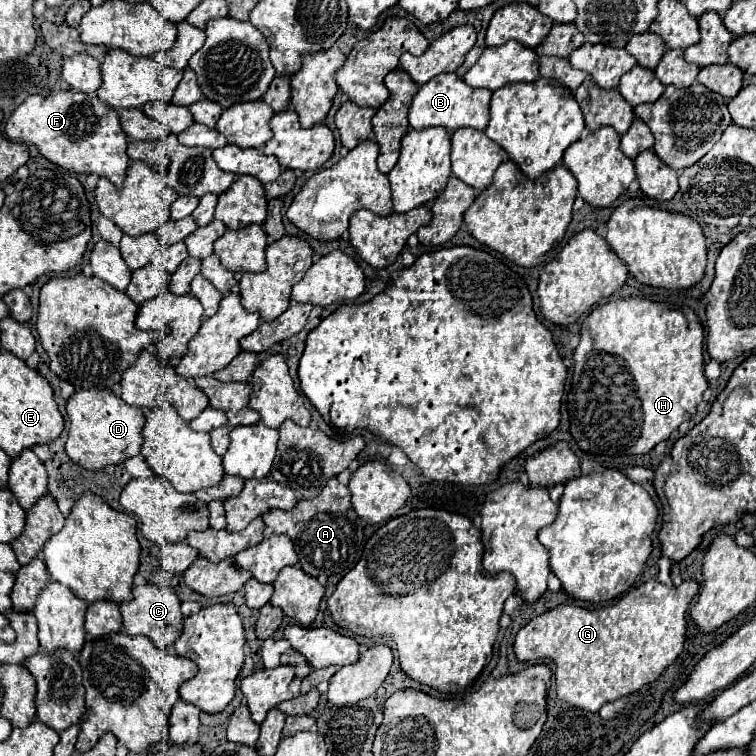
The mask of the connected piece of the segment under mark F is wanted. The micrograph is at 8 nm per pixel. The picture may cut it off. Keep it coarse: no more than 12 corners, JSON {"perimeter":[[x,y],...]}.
{"perimeter":[[95,93],[27,97],[5,125],[73,173],[123,185],[119,115]]}

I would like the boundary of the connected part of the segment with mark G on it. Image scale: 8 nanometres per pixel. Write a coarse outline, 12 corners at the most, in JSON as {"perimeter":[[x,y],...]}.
{"perimeter":[[651,579],[597,611],[559,605],[517,633],[557,697],[597,713],[685,643],[695,581]]}

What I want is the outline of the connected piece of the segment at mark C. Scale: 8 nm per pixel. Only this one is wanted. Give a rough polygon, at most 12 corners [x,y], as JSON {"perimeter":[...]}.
{"perimeter":[[157,585],[133,587],[123,629],[171,651],[183,633],[181,599]]}

